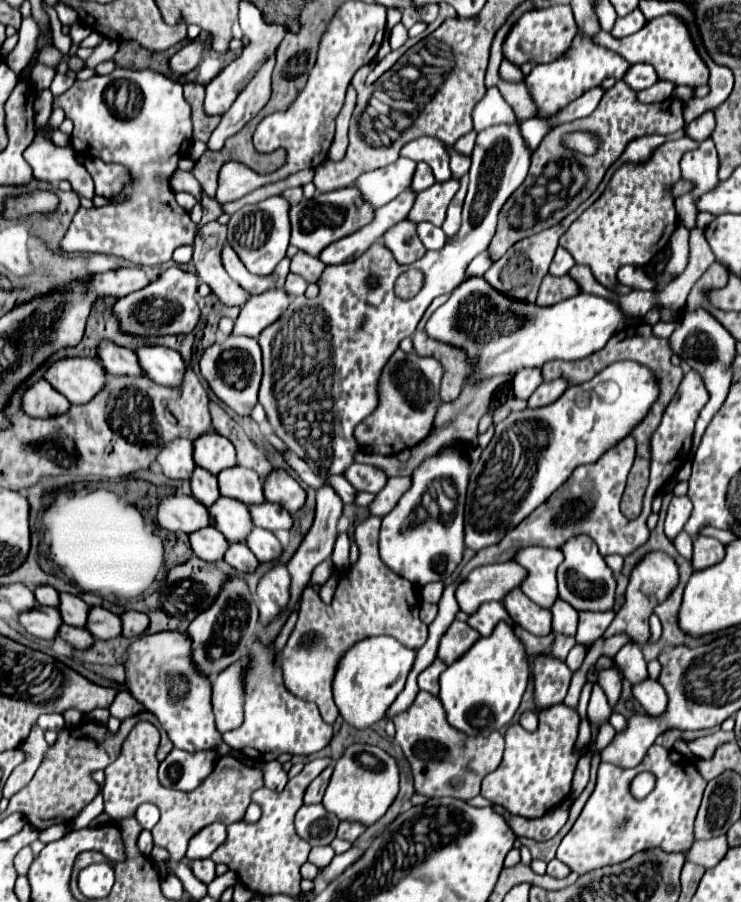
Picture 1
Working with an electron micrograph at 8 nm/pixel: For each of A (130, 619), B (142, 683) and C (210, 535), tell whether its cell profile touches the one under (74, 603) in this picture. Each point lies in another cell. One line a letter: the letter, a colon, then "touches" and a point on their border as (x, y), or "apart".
A: apart
B: apart
C: apart

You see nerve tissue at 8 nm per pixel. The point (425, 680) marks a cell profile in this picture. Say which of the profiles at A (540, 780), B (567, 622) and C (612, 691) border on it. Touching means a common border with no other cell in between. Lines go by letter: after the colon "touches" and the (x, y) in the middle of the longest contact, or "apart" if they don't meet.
A: apart
B: apart
C: apart

